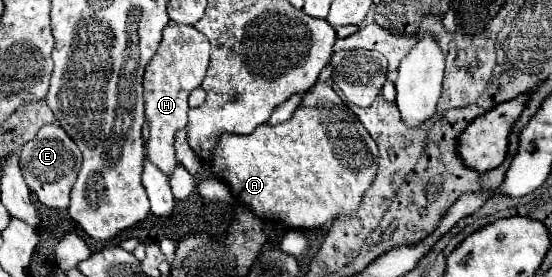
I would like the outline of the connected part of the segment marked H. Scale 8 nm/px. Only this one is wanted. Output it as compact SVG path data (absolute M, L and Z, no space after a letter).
M169 22L163 30L163 40L153 56L153 60L145 68L143 88L145 88L145 116L151 122L151 136L145 144L149 160L165 174L171 176L175 170L177 154L175 154L175 132L187 126L189 112L189 92L199 88L209 68L209 42L195 26L183 26Z

